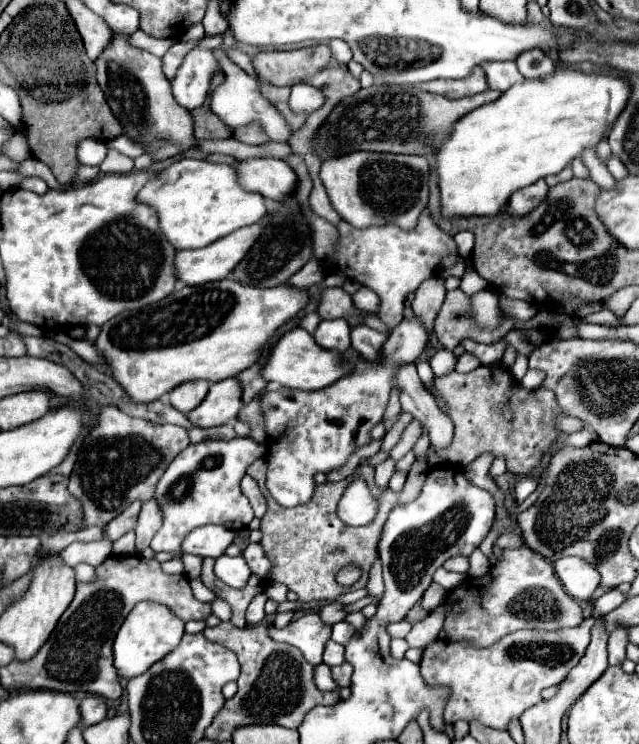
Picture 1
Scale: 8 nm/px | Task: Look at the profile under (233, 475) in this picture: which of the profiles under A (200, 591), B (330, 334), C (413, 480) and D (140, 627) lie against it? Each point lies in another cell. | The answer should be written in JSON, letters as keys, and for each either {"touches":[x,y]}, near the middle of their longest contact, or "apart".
{"A":"apart","B":"apart","C":{"touches":[253,463]},"D":"apart"}

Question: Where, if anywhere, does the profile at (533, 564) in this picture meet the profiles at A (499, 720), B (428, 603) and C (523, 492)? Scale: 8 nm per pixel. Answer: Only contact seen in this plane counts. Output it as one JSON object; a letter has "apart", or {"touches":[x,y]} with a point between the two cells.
{"A":{"touches":[514,632]},"B":{"touches":[443,599]},"C":"apart"}

